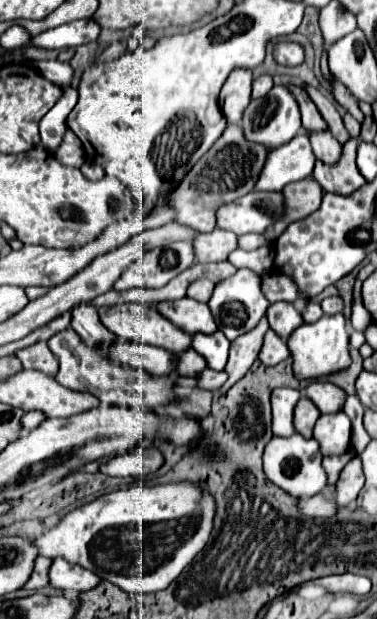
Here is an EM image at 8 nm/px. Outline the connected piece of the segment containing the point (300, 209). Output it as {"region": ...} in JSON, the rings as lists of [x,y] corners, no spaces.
{"region":[[[309,176],[309,178],[303,178],[299,182],[285,186],[283,194],[285,194],[285,200],[289,202],[289,214],[285,214],[285,218],[281,218],[281,222],[273,226],[273,230],[265,232],[273,240],[289,226],[289,222],[301,220],[319,208],[321,198],[323,198],[323,188],[315,178]]]}

